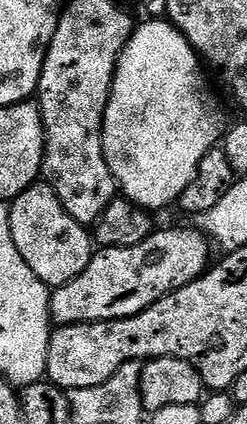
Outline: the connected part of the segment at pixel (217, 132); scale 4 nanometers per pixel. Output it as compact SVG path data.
M171 21L137 24L116 64L108 106L104 112L104 158L114 175L119 192L127 200L149 211L175 206L182 191L198 171L198 163L221 144L226 132L224 113L200 70L201 58L192 44L172 26Z

